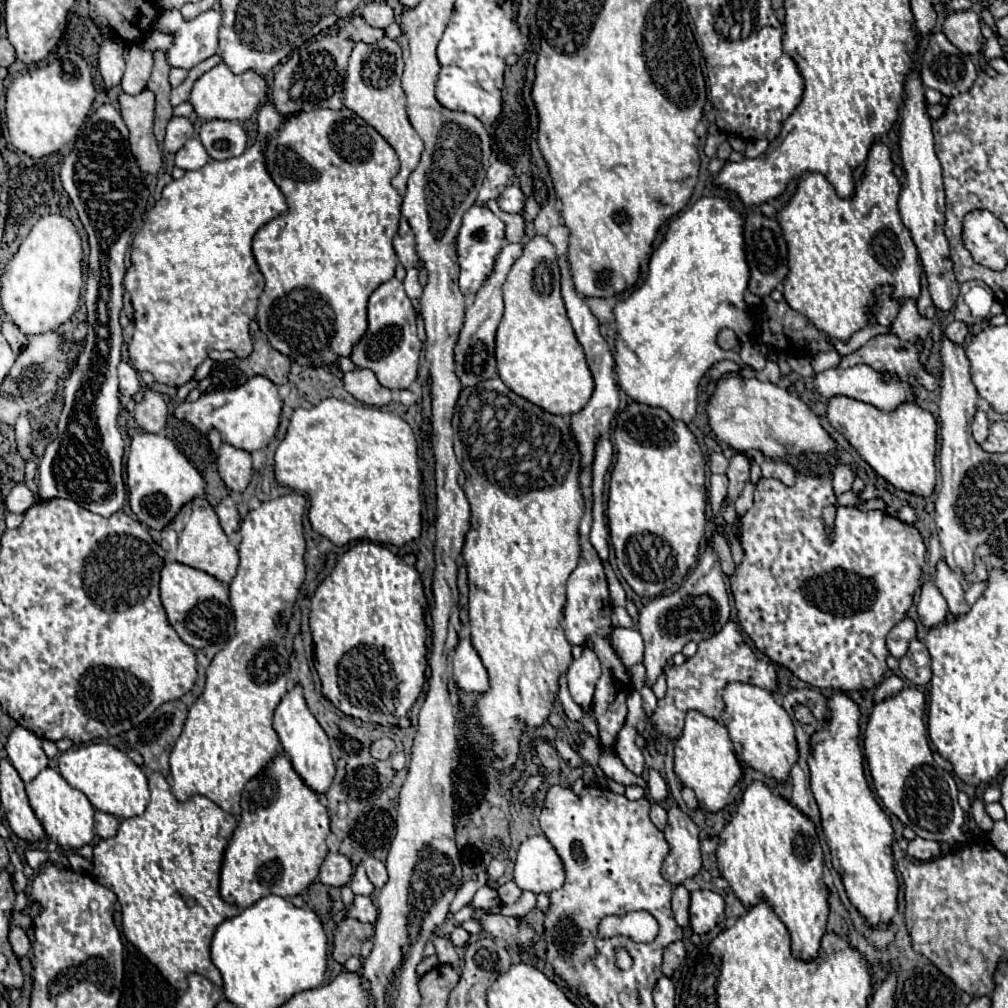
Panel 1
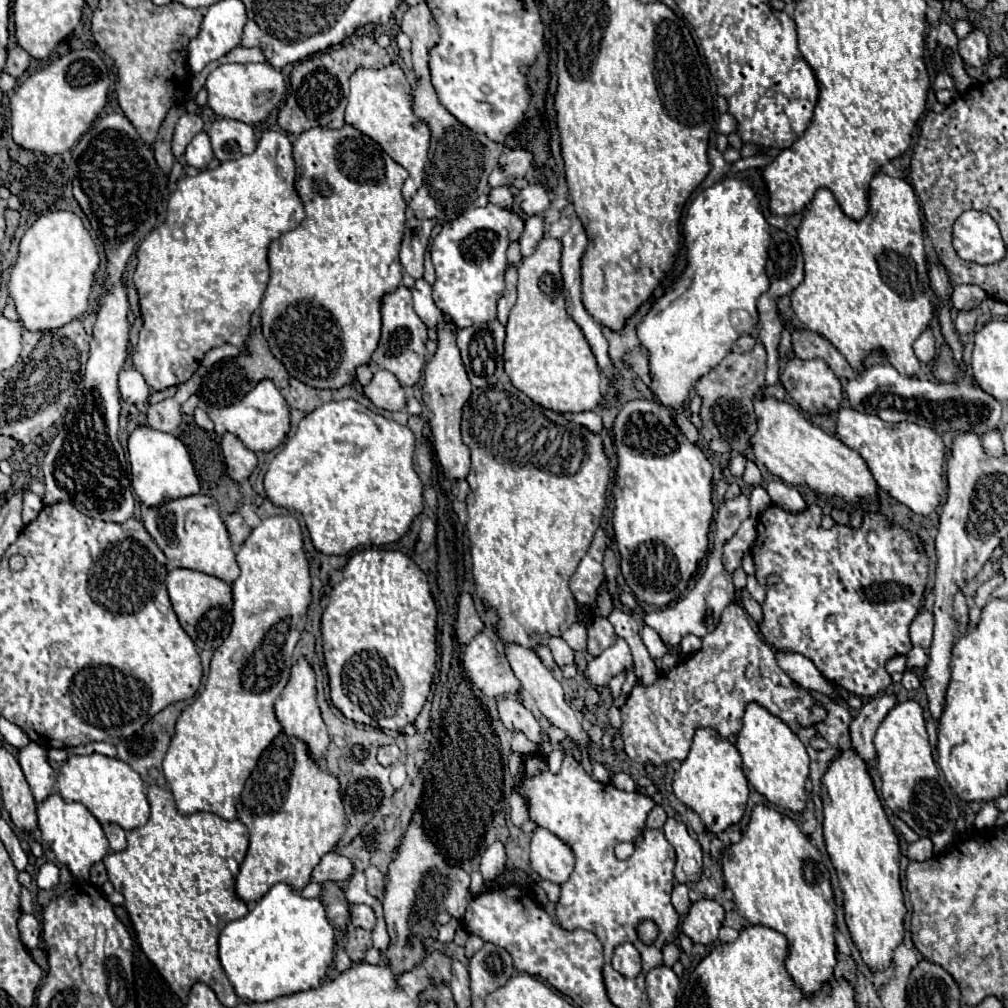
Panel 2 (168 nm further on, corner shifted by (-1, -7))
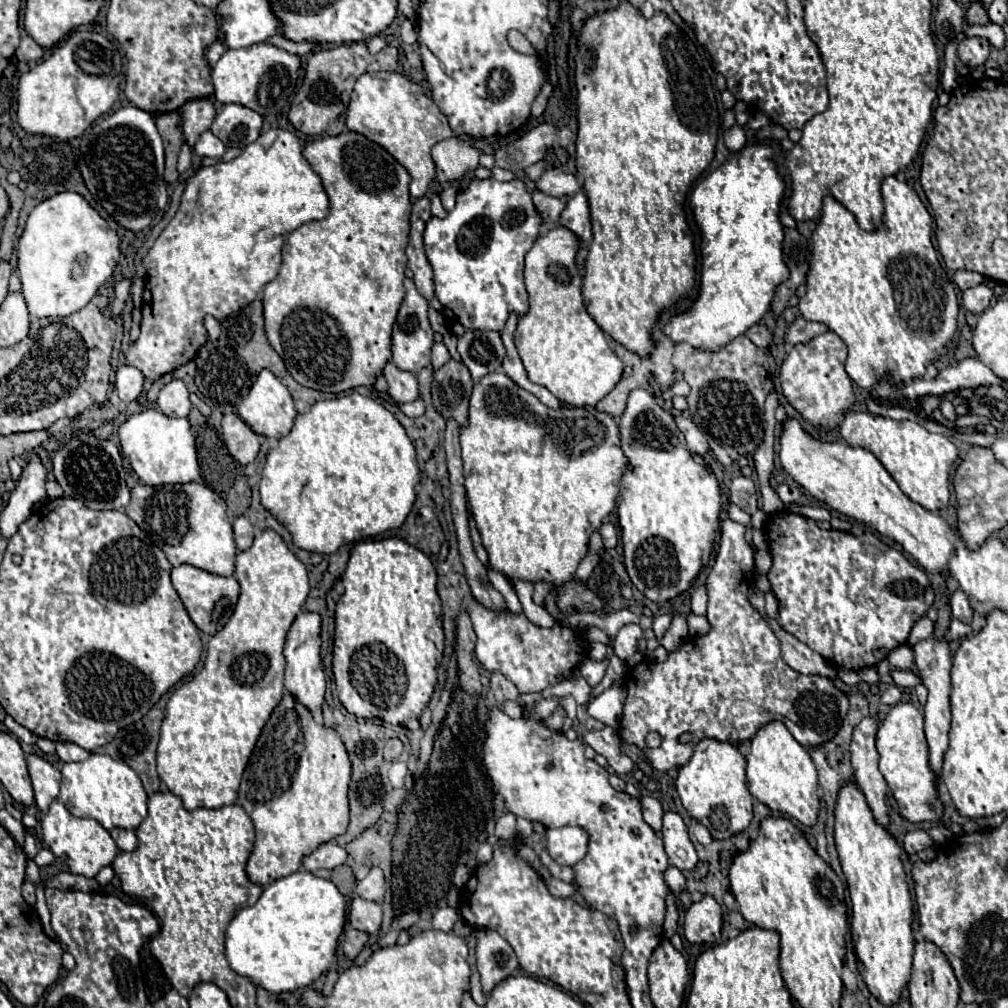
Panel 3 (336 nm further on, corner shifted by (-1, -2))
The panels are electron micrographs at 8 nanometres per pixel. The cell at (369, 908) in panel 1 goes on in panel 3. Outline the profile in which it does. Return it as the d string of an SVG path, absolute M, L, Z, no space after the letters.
M354 895L350 903L350 925L374 935L382 925L382 907L376 901L366 901Z

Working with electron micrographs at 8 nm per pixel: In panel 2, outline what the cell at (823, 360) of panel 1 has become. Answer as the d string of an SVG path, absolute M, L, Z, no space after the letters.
M790 358L780 376L780 382L786 388L786 392L792 396L792 400L810 416L838 412L838 408L844 400L842 398L842 382L838 380L838 376L830 370L830 366L822 358L814 358L814 360Z

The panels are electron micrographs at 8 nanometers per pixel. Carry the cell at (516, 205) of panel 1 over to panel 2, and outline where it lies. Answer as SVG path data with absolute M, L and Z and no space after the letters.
M530 184L516 196L518 210L522 214L544 214L550 206L550 192L542 184Z

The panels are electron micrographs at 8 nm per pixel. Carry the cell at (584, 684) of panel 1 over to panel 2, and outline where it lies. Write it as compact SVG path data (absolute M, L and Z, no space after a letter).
M618 638L616 644L610 646L608 650L604 650L600 656L592 658L588 662L588 668L584 670L584 676L586 676L588 684L600 688L600 686L606 686L610 682L610 678L614 678L618 672L626 672L628 688L632 688L636 684L636 676L632 670L632 654L630 654L626 640L622 640L622 638Z

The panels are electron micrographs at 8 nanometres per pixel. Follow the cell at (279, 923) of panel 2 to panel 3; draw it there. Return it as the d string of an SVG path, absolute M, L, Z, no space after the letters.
M296 871L266 885L256 905L236 913L226 929L230 967L268 993L296 991L312 985L334 961L344 927L346 899L336 885L308 871Z

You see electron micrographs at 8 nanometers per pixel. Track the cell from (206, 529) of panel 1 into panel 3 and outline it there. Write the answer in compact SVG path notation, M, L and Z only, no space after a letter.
M202 483L162 487L138 485L132 489L132 499L126 513L138 523L138 527L142 527L142 531L146 531L152 543L166 553L174 567L188 563L214 575L234 575L236 543L232 537L230 519L226 515L226 501L210 487Z

